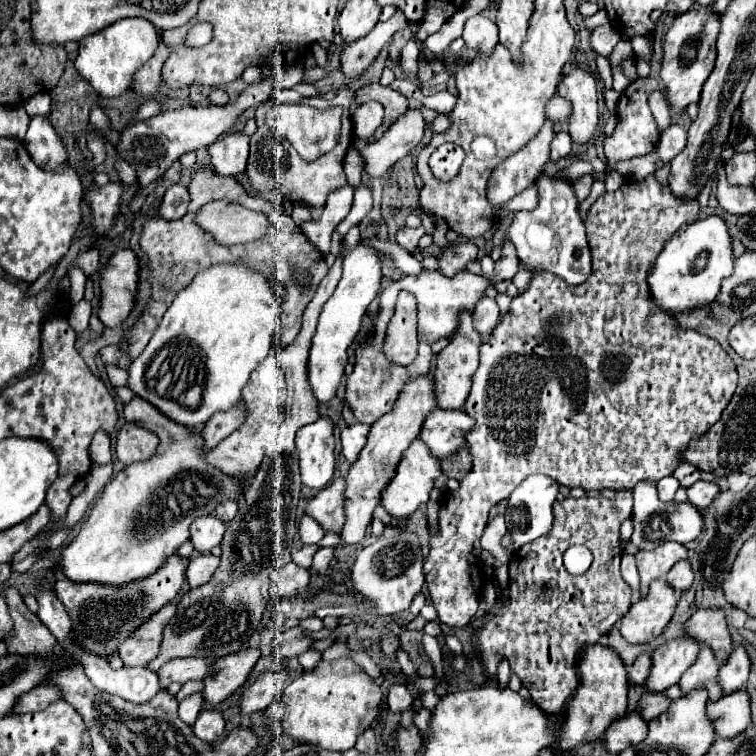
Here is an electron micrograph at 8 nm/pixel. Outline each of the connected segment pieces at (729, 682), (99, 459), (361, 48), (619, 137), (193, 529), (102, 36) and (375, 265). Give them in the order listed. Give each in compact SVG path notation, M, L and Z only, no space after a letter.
M736 645L730 659L718 671L718 685L722 695L730 695L734 691L744 689L744 683L750 675L750 657L742 645Z
M98 431L98 435L94 435L90 445L90 459L98 465L110 463L110 437L106 435L106 431Z
M398 11L394 17L390 17L388 21L384 23L378 23L366 37L358 39L356 43L352 45L346 45L340 53L340 67L342 67L342 73L348 77L348 79L356 79L360 77L372 63L374 59L378 57L380 49L384 47L384 43L394 35L398 33L400 29L404 29L408 23L404 19L404 15Z
M638 78L629 85L624 95L620 95L618 111L616 111L618 123L616 123L614 135L604 139L604 151L606 151L606 161L610 169L618 159L632 159L632 157L648 155L658 145L658 139L660 139L658 127L648 107L648 96L655 89L652 82L649 78Z
M212 515L198 517L190 525L190 541L196 551L208 553L212 547L220 545L224 531L226 531L226 525L220 519L216 519Z
M126 17L118 19L118 23L112 23L110 27L88 35L80 41L78 57L74 61L78 73L102 95L102 97L120 97L130 89L132 75L142 63L146 63L158 47L158 33L148 19L138 17Z
M356 245L343 255L342 279L334 295L328 299L328 303L322 309L322 315L318 319L318 329L312 339L312 347L308 355L308 379L318 403L326 403L336 395L336 389L344 375L344 367L348 365L346 349L360 331L360 323L366 313L366 307L380 293L380 281L382 281L380 269L382 269L380 255L372 247Z

